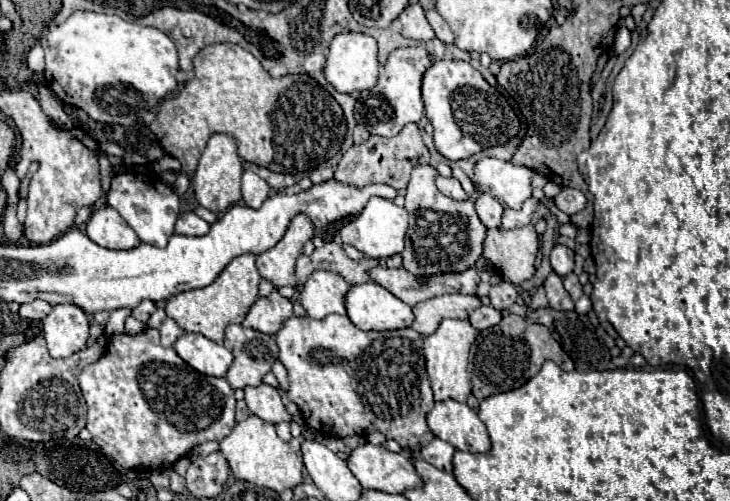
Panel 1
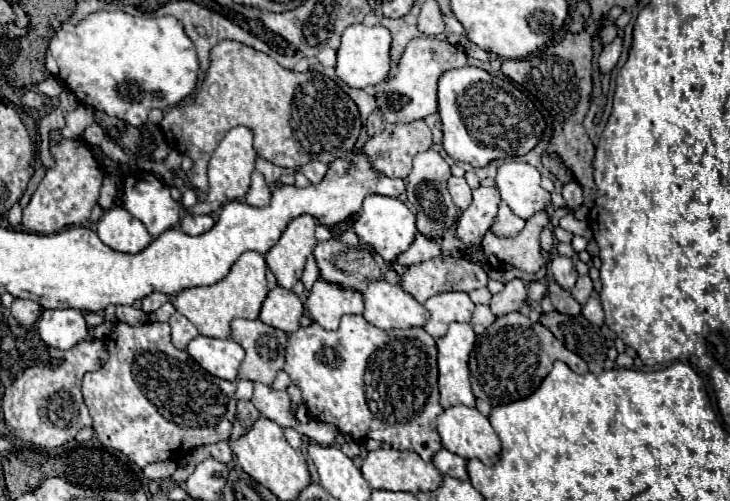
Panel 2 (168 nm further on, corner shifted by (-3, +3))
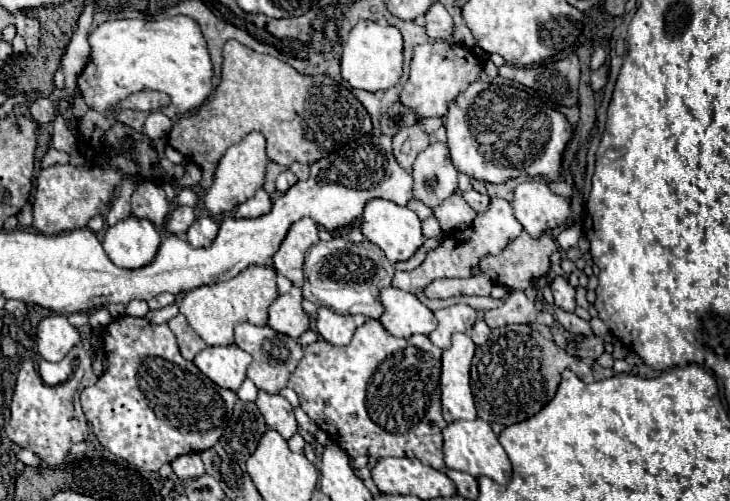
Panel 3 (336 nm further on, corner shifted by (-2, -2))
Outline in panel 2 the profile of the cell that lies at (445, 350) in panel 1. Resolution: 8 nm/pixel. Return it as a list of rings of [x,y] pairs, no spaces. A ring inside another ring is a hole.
[[[452,323],[448,333],[438,339],[438,369],[440,369],[440,395],[442,407],[466,405],[474,407],[476,397],[470,389],[468,357],[474,347],[476,335],[468,323]]]

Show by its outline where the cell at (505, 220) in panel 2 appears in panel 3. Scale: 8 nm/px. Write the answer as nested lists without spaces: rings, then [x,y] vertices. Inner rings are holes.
[[[495,198],[495,200],[491,200],[489,210],[485,214],[479,214],[467,230],[449,234],[441,242],[439,248],[431,250],[419,268],[415,268],[411,272],[395,272],[393,286],[407,290],[407,292],[417,292],[417,290],[423,290],[429,282],[443,278],[443,276],[445,278],[467,278],[467,276],[471,276],[471,270],[479,264],[481,256],[499,254],[507,244],[511,244],[511,240],[515,240],[521,234],[521,230],[523,230],[523,226],[513,216],[511,204],[507,200]]]

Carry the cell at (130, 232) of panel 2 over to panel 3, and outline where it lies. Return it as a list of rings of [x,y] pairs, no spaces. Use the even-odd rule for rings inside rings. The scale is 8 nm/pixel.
[[[129,216],[115,226],[109,226],[103,236],[103,248],[113,264],[121,268],[141,268],[149,264],[157,248],[161,244],[161,236],[149,220],[141,220]]]

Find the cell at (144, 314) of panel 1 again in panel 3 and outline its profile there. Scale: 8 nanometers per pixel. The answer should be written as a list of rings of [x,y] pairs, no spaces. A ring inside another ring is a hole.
[[[159,294],[153,300],[149,300],[147,304],[149,304],[149,310],[159,310],[159,308],[165,308],[165,306],[169,306],[173,302],[175,302],[173,294]]]

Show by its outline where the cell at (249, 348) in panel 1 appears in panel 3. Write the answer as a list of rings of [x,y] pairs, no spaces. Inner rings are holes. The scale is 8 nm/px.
[[[247,322],[239,324],[235,328],[235,344],[253,356],[253,362],[247,368],[247,378],[251,378],[253,384],[259,390],[265,390],[267,394],[277,394],[281,388],[285,388],[289,374],[295,370],[297,362],[303,356],[299,342],[293,340],[291,336],[275,332],[269,326],[255,326],[255,324],[247,324]]]

